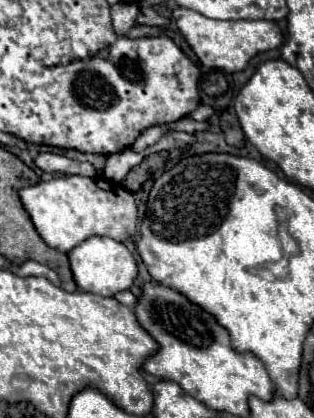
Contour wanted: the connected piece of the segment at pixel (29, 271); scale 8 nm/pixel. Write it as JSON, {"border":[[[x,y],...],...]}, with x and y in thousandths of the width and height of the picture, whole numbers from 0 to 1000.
{"border":[[[83,624],[76,634],[57,639],[51,653],[57,653],[64,663],[146,663],[146,667],[166,672],[172,682],[191,682],[185,658],[178,658],[153,634],[134,634],[134,629],[115,629],[115,624]]]}

